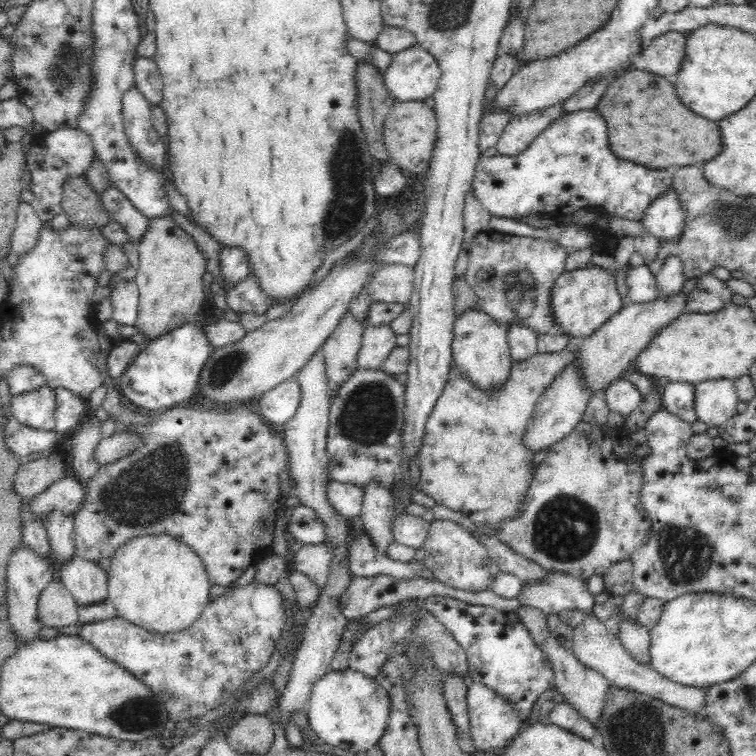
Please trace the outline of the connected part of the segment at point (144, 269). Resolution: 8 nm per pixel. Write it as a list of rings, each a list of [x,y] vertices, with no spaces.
[[[173,214],[148,219],[148,226],[136,244],[139,252],[136,284],[139,288],[138,320],[139,332],[155,339],[184,323],[195,322],[201,304],[210,296],[204,274],[206,255],[198,249],[194,237],[176,223]]]

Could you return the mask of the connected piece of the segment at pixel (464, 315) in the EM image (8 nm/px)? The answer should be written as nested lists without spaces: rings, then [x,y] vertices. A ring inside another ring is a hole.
[[[478,306],[464,309],[455,315],[452,327],[451,349],[453,361],[458,364],[470,380],[490,394],[498,392],[504,379],[510,372],[511,354],[507,343],[507,327],[498,324],[490,315]]]

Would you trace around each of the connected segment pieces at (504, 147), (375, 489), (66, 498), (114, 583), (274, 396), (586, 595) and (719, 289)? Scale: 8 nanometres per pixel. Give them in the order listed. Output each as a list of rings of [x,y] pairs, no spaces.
[[[558,103],[550,108],[510,119],[495,144],[498,154],[516,156],[524,152],[536,136],[561,117],[562,107],[562,103]]]
[[[374,482],[363,488],[361,513],[363,532],[384,555],[393,541],[391,522],[394,520],[394,496],[392,491]]]
[[[66,473],[56,482],[53,482],[44,492],[28,499],[30,511],[40,516],[45,522],[45,516],[50,509],[58,509],[62,513],[74,514],[84,502],[86,484],[80,481],[73,473]]]
[[[143,535],[135,537],[129,542],[126,542],[114,553],[114,556],[111,560],[111,565],[107,570],[107,577],[107,598],[113,602],[117,616],[123,618],[124,620],[127,620],[128,622],[130,622],[130,624],[134,624],[134,626],[138,626],[140,628],[143,628],[144,630],[147,630],[148,632],[170,634],[170,632],[180,632],[186,628],[190,628],[190,625],[194,624],[194,622],[198,620],[205,606],[209,602],[208,596],[210,596],[210,593],[208,593],[208,589],[211,586],[209,583],[208,575],[206,574],[206,569],[201,563],[201,560],[198,558],[198,556],[196,556],[196,553],[189,546],[180,543],[180,540],[174,537],[170,537],[167,535]]]
[[[294,378],[286,380],[260,397],[258,415],[268,424],[284,425],[298,411],[301,398],[299,384]]]
[[[549,569],[543,577],[528,582],[521,581],[520,590],[514,596],[520,601],[521,606],[533,606],[546,615],[552,612],[558,614],[568,609],[578,609],[591,615],[591,606],[595,603],[586,579],[556,569]]]
[[[706,273],[699,277],[695,288],[686,298],[686,311],[712,313],[731,302],[733,292],[724,281]]]

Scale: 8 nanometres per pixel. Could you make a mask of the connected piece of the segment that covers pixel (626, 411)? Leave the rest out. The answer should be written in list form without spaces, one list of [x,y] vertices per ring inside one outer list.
[[[625,378],[613,380],[604,389],[608,410],[624,417],[632,414],[643,402],[638,389]]]

